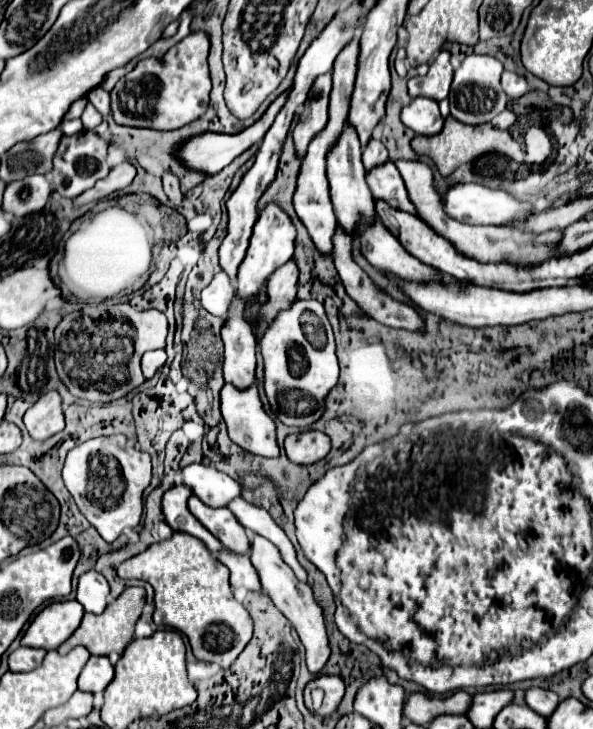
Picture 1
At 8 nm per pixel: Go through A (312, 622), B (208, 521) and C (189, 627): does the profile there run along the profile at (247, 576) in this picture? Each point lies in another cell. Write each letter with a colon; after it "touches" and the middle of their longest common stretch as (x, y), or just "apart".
A: touches (255, 571)
B: touches (234, 551)
C: touches (228, 572)

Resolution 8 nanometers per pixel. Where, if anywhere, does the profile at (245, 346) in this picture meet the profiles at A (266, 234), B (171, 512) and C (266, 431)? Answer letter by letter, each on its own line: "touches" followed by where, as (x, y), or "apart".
A: touches (240, 295)
B: apart
C: touches (239, 386)

